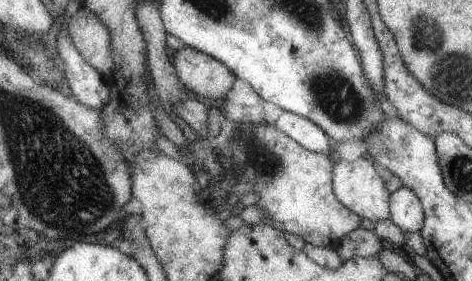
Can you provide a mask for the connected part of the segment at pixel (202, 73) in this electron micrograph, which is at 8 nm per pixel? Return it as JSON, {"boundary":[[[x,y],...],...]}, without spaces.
{"boundary":[[[183,46],[169,57],[171,57],[180,84],[182,87],[186,87],[191,96],[197,94],[209,99],[223,99],[223,95],[229,91],[235,80],[234,74],[227,69],[226,65],[223,65],[223,62],[199,50]]]}

